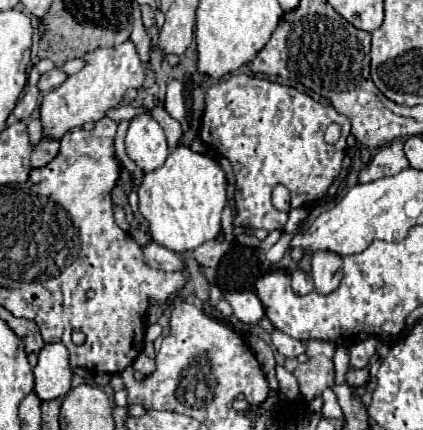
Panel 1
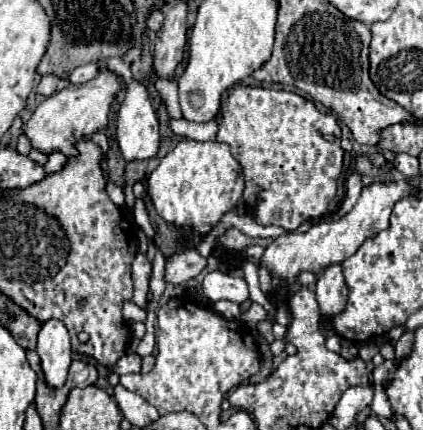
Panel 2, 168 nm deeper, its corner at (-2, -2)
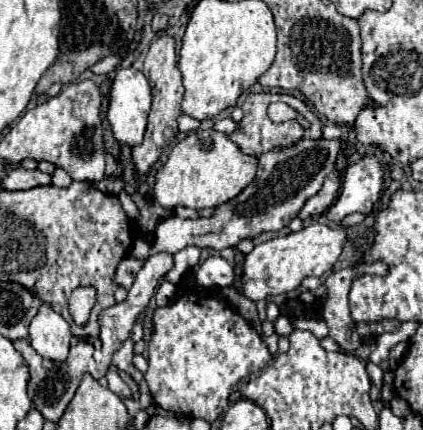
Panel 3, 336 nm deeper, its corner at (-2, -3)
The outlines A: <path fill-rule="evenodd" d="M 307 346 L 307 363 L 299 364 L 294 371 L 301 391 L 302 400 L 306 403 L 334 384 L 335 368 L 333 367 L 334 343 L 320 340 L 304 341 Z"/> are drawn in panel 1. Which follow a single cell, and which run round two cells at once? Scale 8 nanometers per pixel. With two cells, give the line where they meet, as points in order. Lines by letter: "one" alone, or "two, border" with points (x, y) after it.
A: one

